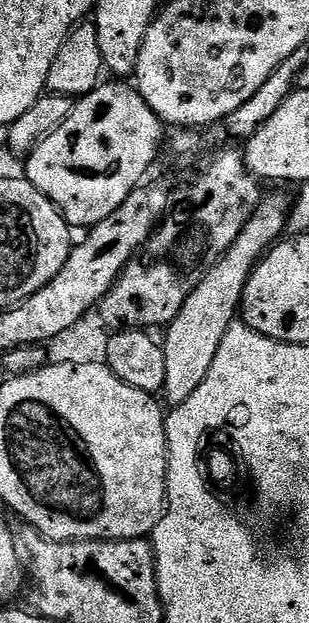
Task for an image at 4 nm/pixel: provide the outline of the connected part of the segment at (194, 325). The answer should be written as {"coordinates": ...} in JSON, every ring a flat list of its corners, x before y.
{"coordinates":[[268,192,253,211,249,223,233,239,233,247,215,264,201,279,201,283,185,299,181,311,166,326,167,338,162,338,165,355,165,383,162,396,167,397,166,404,174,407,185,403,201,383,205,383,205,375,209,375,209,367,213,367,213,358,217,355,217,347,221,347,221,339,225,339,225,331,237,319,243,303,243,292,255,266,263,260,271,246,284,236,288,212,293,205,292,198,283,193]]}

